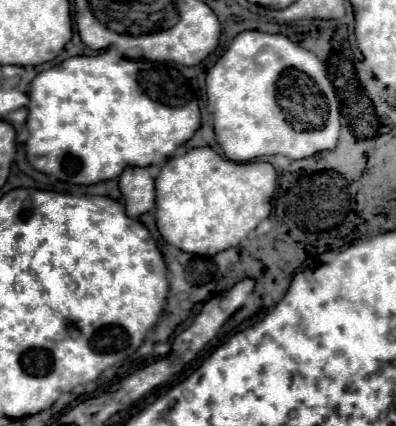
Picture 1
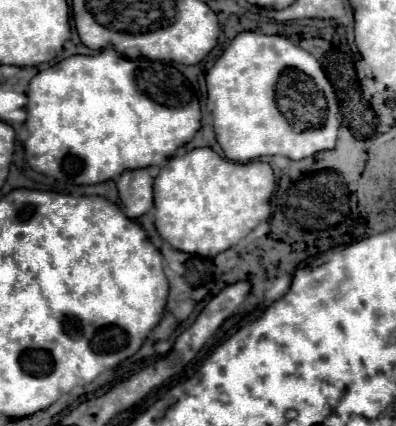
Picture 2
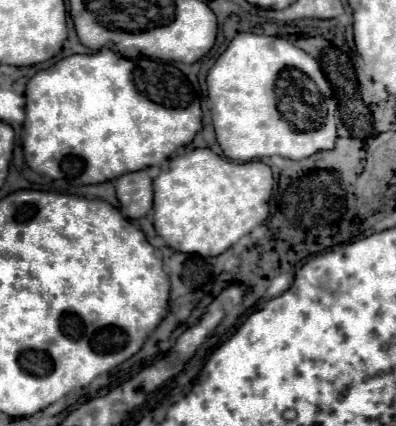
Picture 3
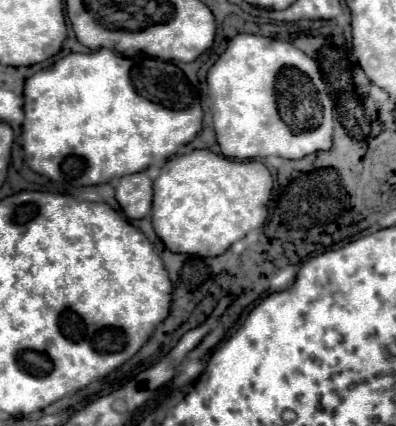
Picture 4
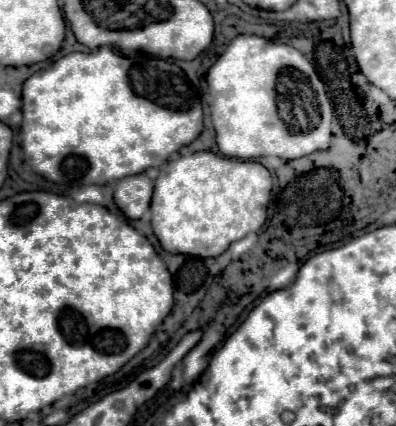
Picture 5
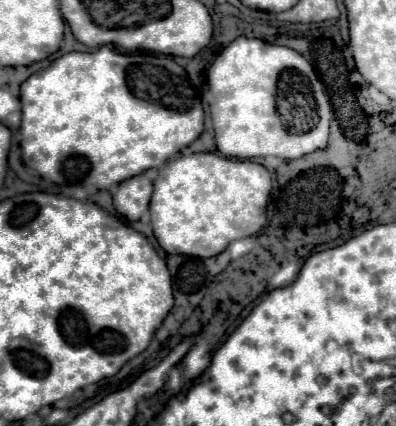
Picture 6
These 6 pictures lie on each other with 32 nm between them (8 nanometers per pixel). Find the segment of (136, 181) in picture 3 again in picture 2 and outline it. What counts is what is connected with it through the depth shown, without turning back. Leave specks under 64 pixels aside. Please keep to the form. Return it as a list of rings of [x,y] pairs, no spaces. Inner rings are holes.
[[[128,170],[116,180],[118,196],[124,208],[124,214],[132,220],[144,216],[152,210],[152,178],[146,170]]]

